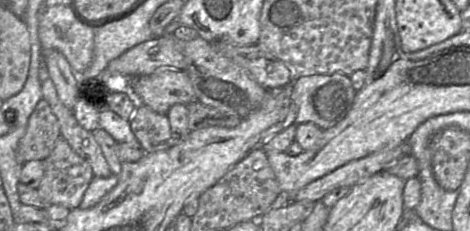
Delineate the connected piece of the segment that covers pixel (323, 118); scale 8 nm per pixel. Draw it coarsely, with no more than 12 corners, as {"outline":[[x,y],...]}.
{"outline":[[342,73],[296,76],[294,124],[321,130],[343,120],[356,96]]}

